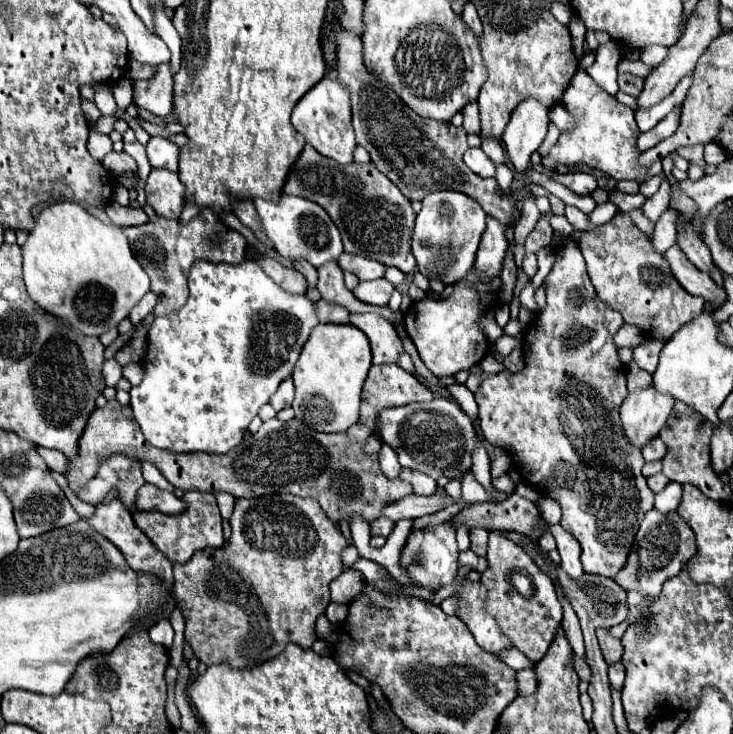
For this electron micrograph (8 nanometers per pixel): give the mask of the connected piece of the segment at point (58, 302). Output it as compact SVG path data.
M54 203L46 207L36 217L36 227L32 229L28 241L22 247L24 253L24 283L28 295L46 313L68 321L76 331L84 335L96 335L118 327L122 319L128 317L130 309L150 291L150 279L140 263L134 259L128 239L120 227L104 225L100 219L86 213L76 203Z

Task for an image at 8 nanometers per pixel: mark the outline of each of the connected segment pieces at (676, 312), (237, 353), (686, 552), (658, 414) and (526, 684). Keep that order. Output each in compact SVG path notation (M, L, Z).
M618 211L608 223L592 231L582 231L578 247L586 259L598 299L604 299L628 325L636 325L648 337L668 341L684 323L702 313L706 301L682 291L682 285L670 275L664 255L652 247L652 241L632 223L628 213Z
M244 259L238 265L228 265L228 263L210 263L210 261L198 261L194 263L194 267L190 267L190 275L188 275L188 287L190 287L190 297L186 301L186 305L170 315L164 317L156 317L150 333L148 333L148 349L146 349L146 357L144 357L144 381L136 387L130 389L130 407L134 409L134 417L144 433L144 437L158 449L166 449L170 453L196 453L196 451L204 451L204 453L228 453L230 449L234 449L242 439L244 439L244 431L248 429L250 421L258 415L258 409L268 403L270 395L278 389L278 385L282 383L282 379L286 379L288 375L292 375L292 369L298 361L298 355L306 343L306 339L310 337L310 331L318 325L318 315L316 315L316 305L308 299L308 295L294 295L284 291L282 287L278 287L262 269L256 261Z
M652 509L640 523L628 563L616 575L616 583L626 591L642 591L646 597L658 597L664 581L672 575L678 575L682 563L686 563L694 555L694 551L696 539L690 525L676 511L662 515L658 509Z
M652 385L628 393L620 407L620 421L630 443L634 447L644 447L650 439L658 437L672 405L674 397L654 391Z
M534 667L516 671L516 683L518 683L518 695L532 695L536 691L536 687L538 687Z

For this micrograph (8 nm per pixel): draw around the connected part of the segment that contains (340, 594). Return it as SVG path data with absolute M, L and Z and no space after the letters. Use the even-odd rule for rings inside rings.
M342 571L342 575L338 575L338 579L330 583L332 601L348 605L358 593L362 593L364 583L366 579L360 571Z

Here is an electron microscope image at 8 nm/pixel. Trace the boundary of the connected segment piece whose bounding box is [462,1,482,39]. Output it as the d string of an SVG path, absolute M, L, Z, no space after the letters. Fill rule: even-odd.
M466 3L464 5L464 13L462 13L462 19L466 21L466 25L474 31L474 35L476 35L476 39L480 39L480 33L482 33L482 23L480 23L480 17L478 17L478 13L476 13L476 7L474 7L474 3Z

